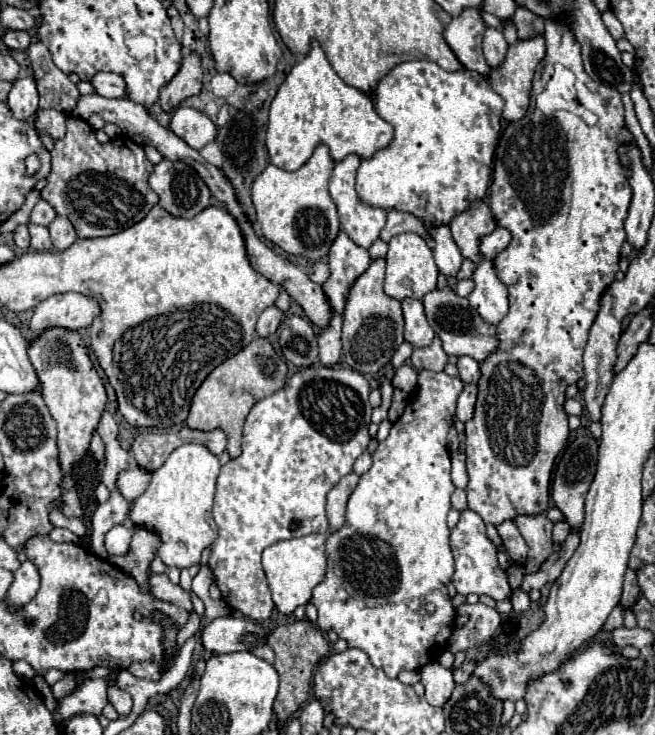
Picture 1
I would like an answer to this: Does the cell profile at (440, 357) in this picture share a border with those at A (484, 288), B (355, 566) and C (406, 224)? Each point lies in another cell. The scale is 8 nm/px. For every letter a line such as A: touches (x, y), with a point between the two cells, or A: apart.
A: apart
B: touches (430, 370)
C: apart

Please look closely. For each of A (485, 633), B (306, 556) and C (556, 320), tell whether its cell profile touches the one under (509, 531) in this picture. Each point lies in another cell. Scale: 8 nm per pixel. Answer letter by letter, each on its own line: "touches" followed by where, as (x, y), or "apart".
A: apart
B: apart
C: touches (505, 520)

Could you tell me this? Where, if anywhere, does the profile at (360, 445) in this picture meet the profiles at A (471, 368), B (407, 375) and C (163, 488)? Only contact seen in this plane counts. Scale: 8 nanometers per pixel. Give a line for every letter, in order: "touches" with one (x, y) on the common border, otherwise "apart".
A: apart
B: apart
C: touches (212, 507)

